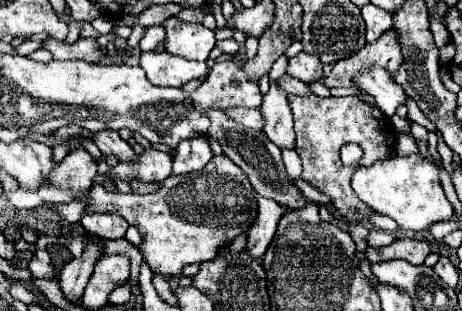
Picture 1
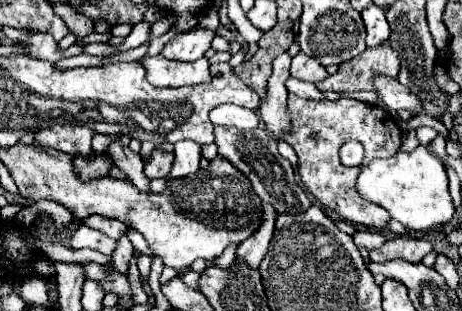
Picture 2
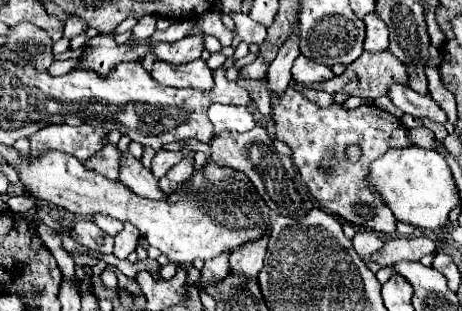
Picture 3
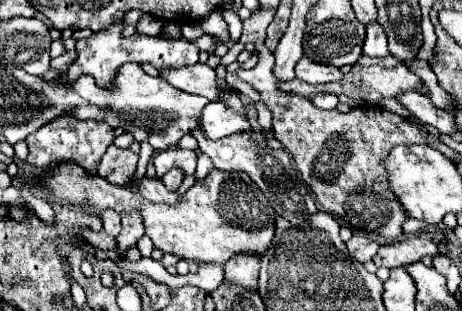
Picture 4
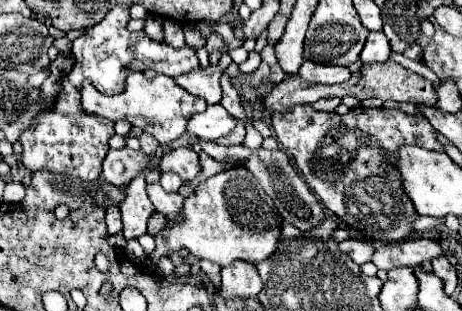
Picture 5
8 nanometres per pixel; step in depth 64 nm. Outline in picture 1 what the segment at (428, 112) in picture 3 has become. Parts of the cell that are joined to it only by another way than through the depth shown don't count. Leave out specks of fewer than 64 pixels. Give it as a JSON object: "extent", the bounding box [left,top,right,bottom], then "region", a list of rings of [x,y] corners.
{"extent":[354,68,406,118],"region":[[[366,68],[356,76],[354,84],[360,92],[370,94],[374,98],[374,104],[390,118],[400,104],[406,102],[404,88],[392,80],[392,76],[384,68]]]}

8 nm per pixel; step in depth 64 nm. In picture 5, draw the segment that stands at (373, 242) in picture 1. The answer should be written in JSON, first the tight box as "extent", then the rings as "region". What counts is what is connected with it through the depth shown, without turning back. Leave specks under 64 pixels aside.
{"extent":[340,238,376,264],"region":[[[348,238],[344,242],[340,242],[340,250],[346,252],[356,264],[364,264],[370,262],[372,254],[376,252],[372,244],[368,244],[366,240],[358,240],[358,238]]]}

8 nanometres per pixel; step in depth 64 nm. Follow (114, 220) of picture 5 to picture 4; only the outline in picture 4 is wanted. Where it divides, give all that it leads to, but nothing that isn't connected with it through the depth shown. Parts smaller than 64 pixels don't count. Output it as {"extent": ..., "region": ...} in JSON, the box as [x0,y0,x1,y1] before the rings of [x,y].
{"extent":[100,210,120,236],"region":[[[104,210],[104,212],[100,214],[100,220],[102,220],[102,226],[104,226],[104,230],[106,230],[108,234],[112,234],[112,236],[118,236],[118,234],[120,234],[120,218],[118,218],[116,212]]]}

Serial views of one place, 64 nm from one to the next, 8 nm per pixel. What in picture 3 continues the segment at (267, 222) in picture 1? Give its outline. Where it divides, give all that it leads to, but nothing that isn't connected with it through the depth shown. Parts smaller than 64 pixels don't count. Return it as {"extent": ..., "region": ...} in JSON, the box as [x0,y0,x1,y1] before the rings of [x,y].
{"extent":[230,236,270,278],"region":[[[264,236],[264,240],[252,240],[252,244],[244,244],[244,248],[236,248],[236,252],[232,252],[230,256],[230,270],[236,274],[244,274],[248,278],[258,276],[264,262],[268,238],[270,236]]]}

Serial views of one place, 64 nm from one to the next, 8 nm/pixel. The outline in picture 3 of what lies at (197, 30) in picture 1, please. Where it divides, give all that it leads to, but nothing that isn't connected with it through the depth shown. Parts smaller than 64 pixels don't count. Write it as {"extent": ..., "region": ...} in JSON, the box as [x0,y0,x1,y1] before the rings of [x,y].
{"extent":[152,34,204,64],"region":[[[194,34],[172,44],[156,44],[152,50],[164,50],[164,60],[170,64],[186,64],[200,58],[204,50],[204,38]]]}

